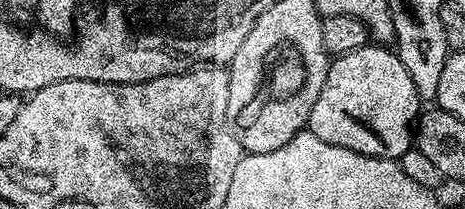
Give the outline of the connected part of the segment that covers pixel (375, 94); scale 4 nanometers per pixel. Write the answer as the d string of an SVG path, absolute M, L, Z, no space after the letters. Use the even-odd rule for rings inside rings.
M367 42L360 50L352 50L330 60L324 86L320 86L320 98L316 98L316 106L312 106L308 131L316 134L320 142L328 142L356 154L379 156L382 160L398 160L412 146L412 129L420 115L418 104L418 91L408 70L404 70L404 62L400 62L397 51Z

